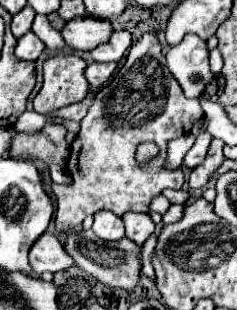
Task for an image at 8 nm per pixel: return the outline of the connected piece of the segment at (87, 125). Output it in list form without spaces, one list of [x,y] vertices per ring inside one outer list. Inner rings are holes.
[[[145,34],[141,40],[137,40],[131,46],[125,64],[119,68],[119,72],[113,76],[113,80],[95,94],[87,116],[81,120],[81,130],[79,130],[75,142],[71,144],[71,154],[67,160],[67,172],[73,178],[73,182],[71,184],[51,184],[53,198],[55,198],[55,230],[67,234],[67,232],[79,228],[88,215],[99,210],[111,210],[117,216],[123,216],[123,212],[129,212],[129,210],[149,212],[151,200],[155,196],[159,196],[165,188],[179,190],[185,182],[183,174],[179,170],[177,172],[163,170],[167,142],[191,132],[193,124],[203,118],[201,102],[211,100],[217,94],[217,88],[219,88],[219,82],[217,82],[217,78],[213,78],[205,86],[205,90],[199,98],[189,100],[181,92],[181,86],[177,84],[177,80],[167,70],[165,56],[161,52],[161,44],[159,44],[157,36]],[[121,116],[127,116],[127,122],[121,122]],[[141,142],[153,142],[159,146],[159,154],[145,164],[139,164],[135,160],[135,152]]]

